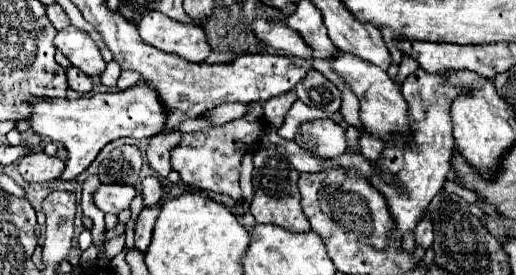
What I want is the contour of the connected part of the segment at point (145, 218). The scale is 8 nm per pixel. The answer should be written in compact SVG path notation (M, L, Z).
M160 202L154 204L154 206L144 206L136 218L136 226L134 226L134 232L136 232L136 242L140 246L142 252L146 252L148 244L150 244L150 238L152 238L152 228L154 228L154 222L158 218L158 212L160 212Z

